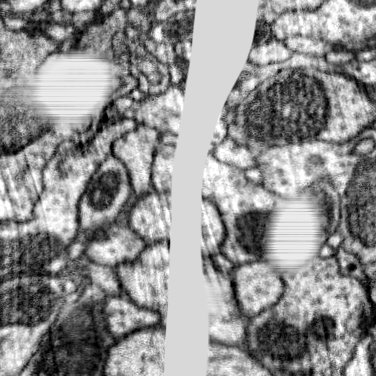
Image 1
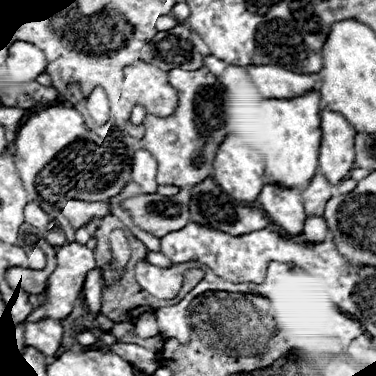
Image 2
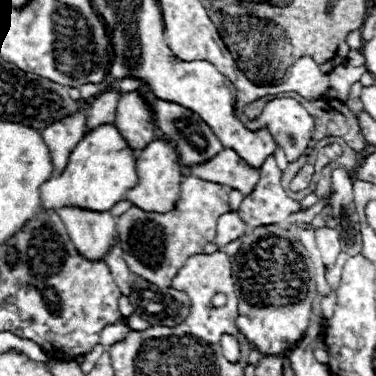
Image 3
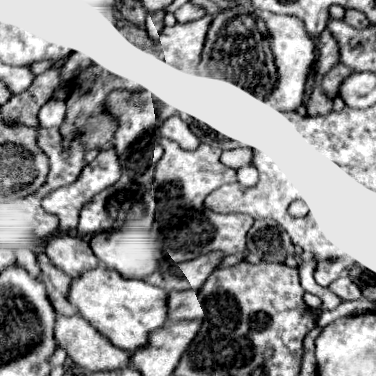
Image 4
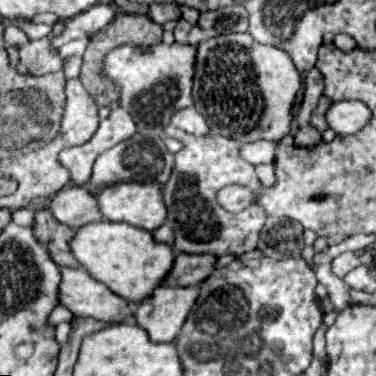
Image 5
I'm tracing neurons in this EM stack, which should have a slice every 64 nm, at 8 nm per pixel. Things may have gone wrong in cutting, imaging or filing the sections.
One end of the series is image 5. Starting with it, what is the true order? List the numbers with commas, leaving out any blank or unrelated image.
5, 4, 2, 3, 1

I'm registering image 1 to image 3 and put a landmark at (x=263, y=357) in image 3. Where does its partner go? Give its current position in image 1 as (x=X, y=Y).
(x=371, y=116)

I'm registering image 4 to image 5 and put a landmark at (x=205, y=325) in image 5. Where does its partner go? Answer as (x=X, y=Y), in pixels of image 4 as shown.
(x=198, y=364)

